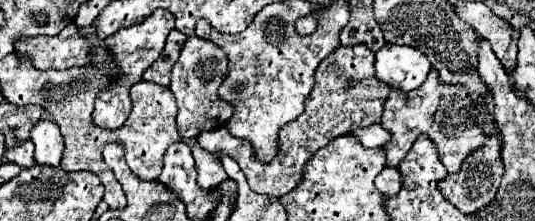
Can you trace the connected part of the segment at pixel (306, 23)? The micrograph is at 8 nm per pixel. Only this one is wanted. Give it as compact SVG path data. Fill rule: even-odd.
M312 17L300 18L296 21L295 29L299 35L308 35L308 33L312 33L316 29L316 21Z

